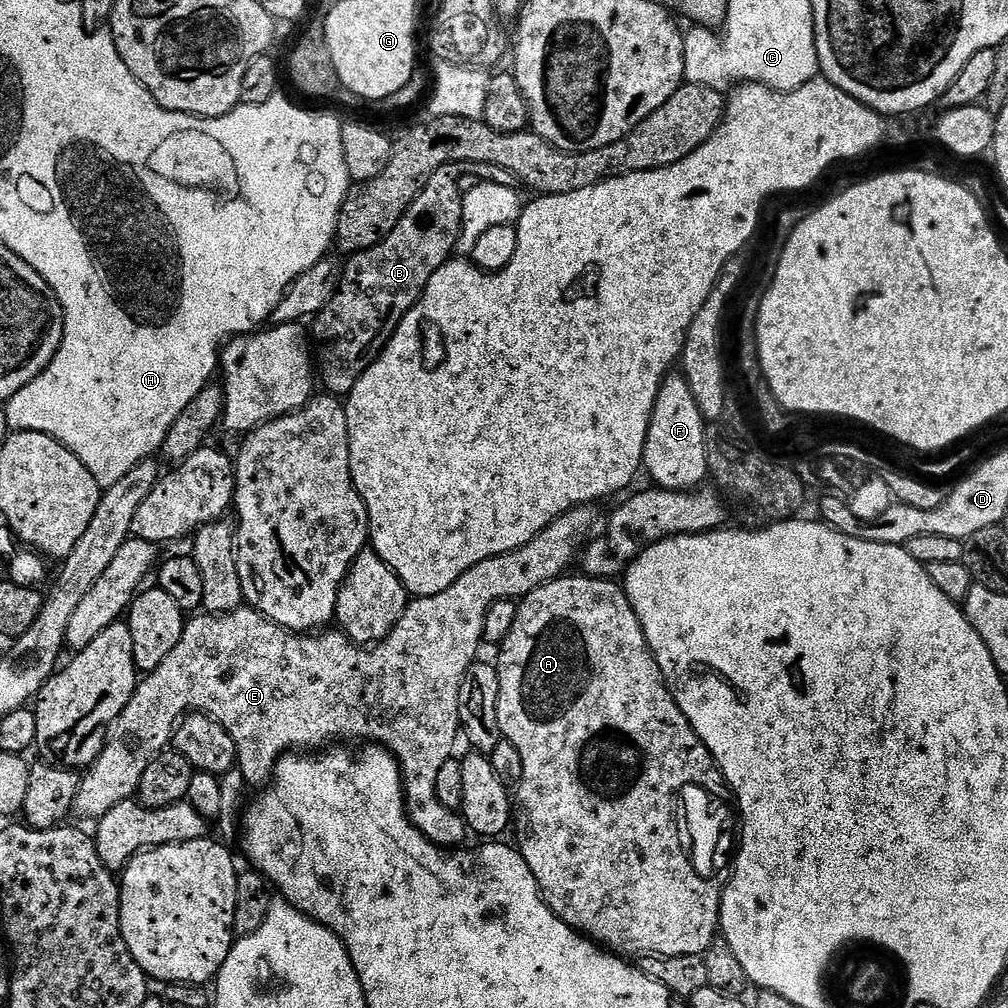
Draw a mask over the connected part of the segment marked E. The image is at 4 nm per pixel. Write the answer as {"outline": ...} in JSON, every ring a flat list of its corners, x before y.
{"outline":[[592,506,574,508,566,515,559,516,553,524,546,530,539,532,533,540,526,542,526,546,516,548,514,551,507,552,501,556,486,558,486,562,478,562,478,566,466,570,466,574,462,574,462,578,458,578,458,582,454,582,454,586,446,586,446,590,442,590,442,594,418,596,409,599,408,609,404,611,402,618,394,626,394,630,390,635,381,640,379,644,369,648,353,644,339,630,333,630,333,632,325,631,323,634,289,632,287,628,281,628,280,625,273,624,272,621,265,618,261,612,257,612,251,606,241,606,232,612,223,614,193,615,184,625,184,633,182,638,178,638,178,646,174,646,174,650,170,650,170,654,166,654,166,658,162,658,160,665,152,672,147,673,137,683,130,702,126,702,126,710,122,710,122,714,118,718,114,718,114,722,107,729,103,750,100,751,95,762,83,773,74,805,75,815,85,816,86,819,92,820,91,822,96,822,99,821,100,817,105,816,107,812,114,810,114,806,118,806,118,802,133,799,139,793,142,774,146,774,146,766,154,757,160,755,161,752,169,747,170,741,174,736,174,729,179,725,180,721,189,714,203,714,210,717,211,720,217,720,230,734,230,738,234,738,238,768,239,771,244,771,244,780,248,784,265,783,264,785,267,785,273,779,276,764,279,763,281,757,285,754,292,754,297,750,312,750,308,748,324,748,327,744,334,743,335,740,372,740,368,742,391,752,396,757,397,764,400,765,406,797,406,811,409,820,416,825,416,829,429,842,439,844,445,850,452,850,457,846,463,845,460,843,463,842,464,836,467,837,469,835,468,825,465,824,463,815,440,805,436,787,438,786,438,770,442,770,442,766,446,766,446,762,453,759,455,752,452,751,456,748,456,735,459,737,462,732,460,727,460,691,462,690,462,682,466,678,466,670,470,670,470,666,477,663,478,656,476,656,476,651,482,648,486,610,499,600,516,600,517,598,529,596,535,588,540,588,542,585,550,583,551,580,559,580,561,576,565,575,571,569,568,567,571,566,572,559,575,556,577,559,578,553,589,535,587,532,591,530,592,523,596,520,596,510]]}

